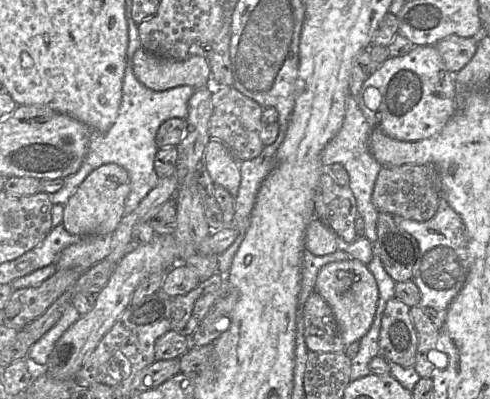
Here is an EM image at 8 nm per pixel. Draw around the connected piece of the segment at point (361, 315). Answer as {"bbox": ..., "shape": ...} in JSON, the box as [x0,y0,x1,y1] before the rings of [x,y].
{"bbox":[315,258,378,345],"shape":[[[353,258],[328,263],[317,275],[315,291],[331,307],[346,345],[359,341],[368,332],[376,311],[378,287],[367,265]]]}

